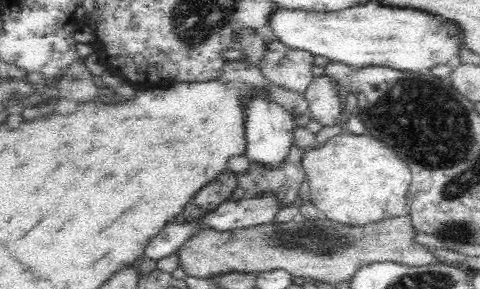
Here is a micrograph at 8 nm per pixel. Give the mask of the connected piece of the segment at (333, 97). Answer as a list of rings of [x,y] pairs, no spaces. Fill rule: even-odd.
[[[322,75],[314,79],[305,90],[311,118],[320,122],[322,126],[334,126],[344,118],[336,86],[328,75]]]

